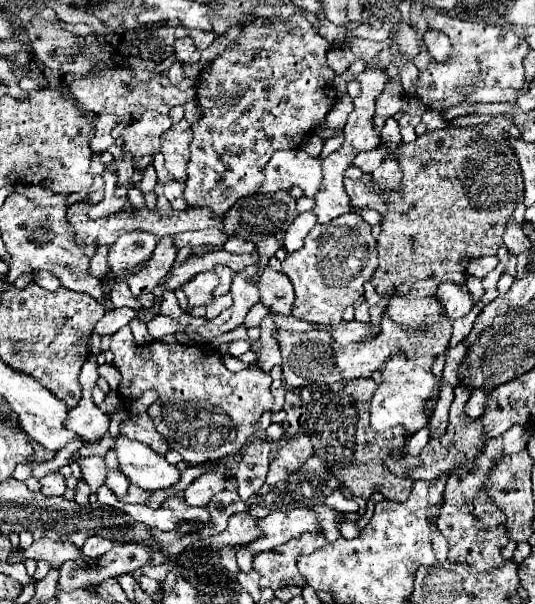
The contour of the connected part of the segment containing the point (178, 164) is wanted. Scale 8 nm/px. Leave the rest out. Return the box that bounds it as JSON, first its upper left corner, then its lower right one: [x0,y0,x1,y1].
[162,120,192,180]

